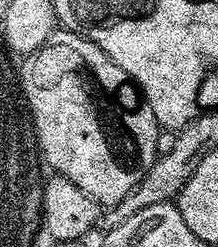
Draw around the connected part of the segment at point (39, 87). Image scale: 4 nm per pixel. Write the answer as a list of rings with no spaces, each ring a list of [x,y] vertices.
[[[64,31],[54,38],[46,40],[37,51],[27,55],[22,64],[21,81],[23,94],[27,99],[27,106],[30,108],[31,119],[34,121],[38,151],[44,161],[47,159],[48,166],[52,168],[50,171],[69,178],[69,182],[73,182],[73,186],[85,190],[85,194],[89,194],[89,198],[96,200],[100,206],[112,206],[121,202],[122,199],[125,199],[127,195],[134,191],[151,164],[156,160],[157,136],[161,129],[153,110],[149,106],[149,102],[143,99],[139,89],[135,87],[134,80],[131,79],[129,74],[125,74],[125,70],[121,70],[121,66],[117,66],[117,62],[113,62],[108,58],[105,50],[101,50],[93,42],[89,42],[85,37],[79,36],[75,32]]]

